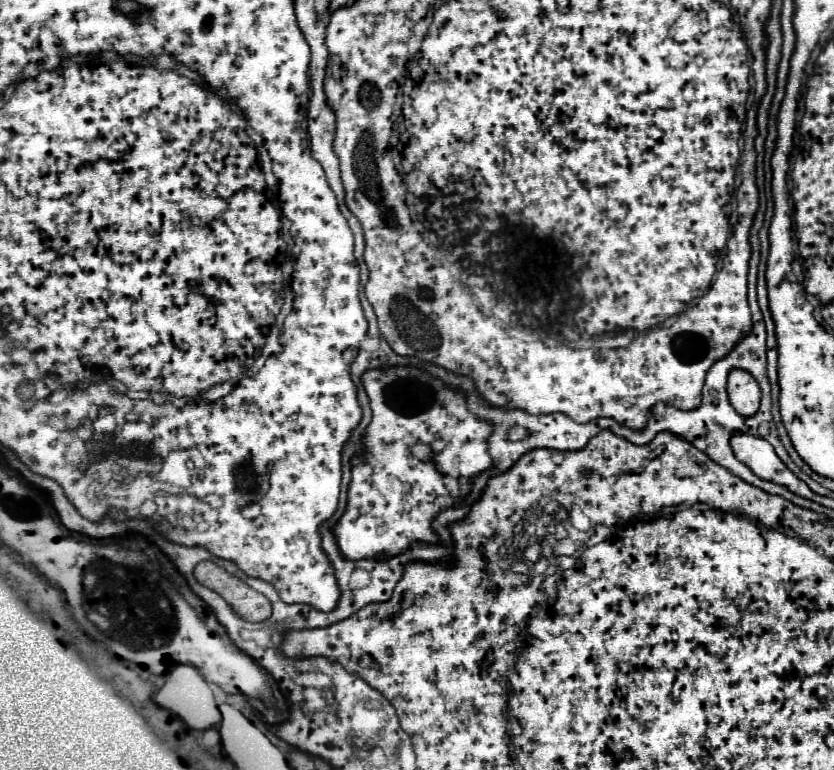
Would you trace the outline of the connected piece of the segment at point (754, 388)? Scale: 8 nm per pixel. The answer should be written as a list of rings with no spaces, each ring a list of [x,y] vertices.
[[[732,369],[728,375],[728,397],[740,415],[754,415],[760,407],[760,385],[744,369]]]

